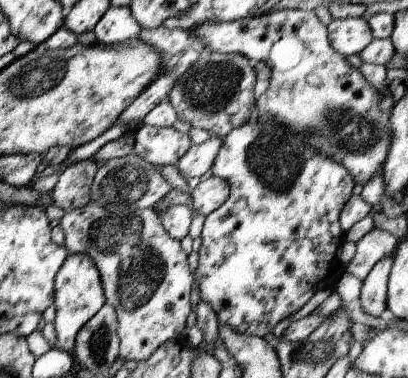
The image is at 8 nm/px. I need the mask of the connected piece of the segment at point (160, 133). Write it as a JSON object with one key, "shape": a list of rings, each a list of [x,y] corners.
{"shape":[[[140,124],[134,131],[132,152],[144,162],[156,166],[176,166],[191,146],[190,136],[174,127]]]}

